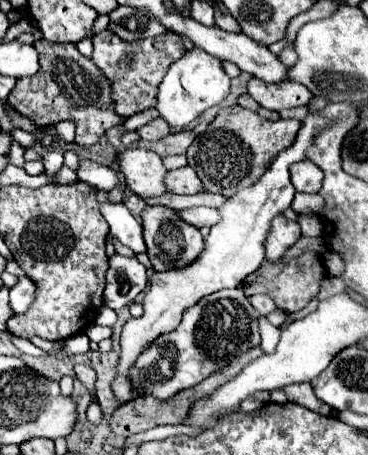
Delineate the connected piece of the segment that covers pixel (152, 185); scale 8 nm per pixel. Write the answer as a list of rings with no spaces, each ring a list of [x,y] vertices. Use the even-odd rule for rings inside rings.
[[[126,150],[118,158],[120,172],[126,178],[127,187],[140,198],[154,198],[170,194],[164,180],[168,168],[162,158],[152,150]]]

